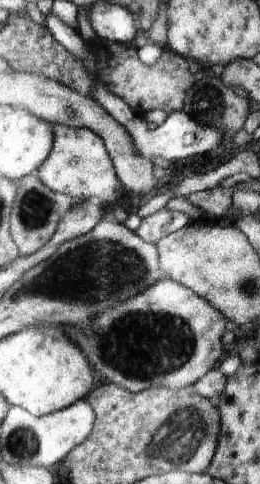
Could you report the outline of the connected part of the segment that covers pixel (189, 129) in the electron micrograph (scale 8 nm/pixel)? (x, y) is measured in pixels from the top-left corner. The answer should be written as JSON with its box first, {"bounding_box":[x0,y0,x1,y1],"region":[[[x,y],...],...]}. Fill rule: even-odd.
{"bounding_box":[92,85,225,161],"region":[[[97,85],[92,98],[96,99],[106,109],[106,112],[130,133],[137,153],[149,161],[156,159],[175,161],[190,158],[190,156],[198,156],[198,154],[213,153],[216,148],[223,145],[225,140],[220,129],[201,125],[198,121],[191,119],[183,110],[171,112],[161,125],[151,130],[146,121],[138,118],[120,97],[109,93],[103,85]]]}

